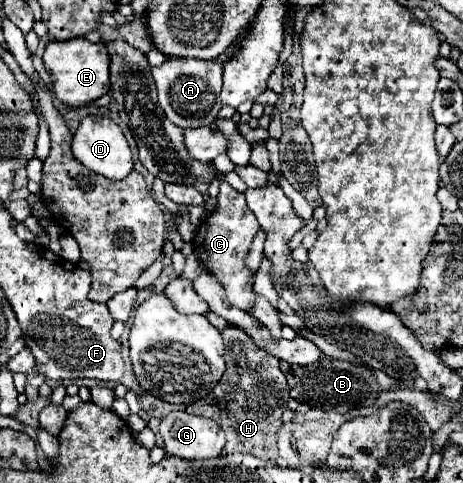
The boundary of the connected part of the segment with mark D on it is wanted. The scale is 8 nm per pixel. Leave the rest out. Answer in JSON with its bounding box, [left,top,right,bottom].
[72,115,134,181]

